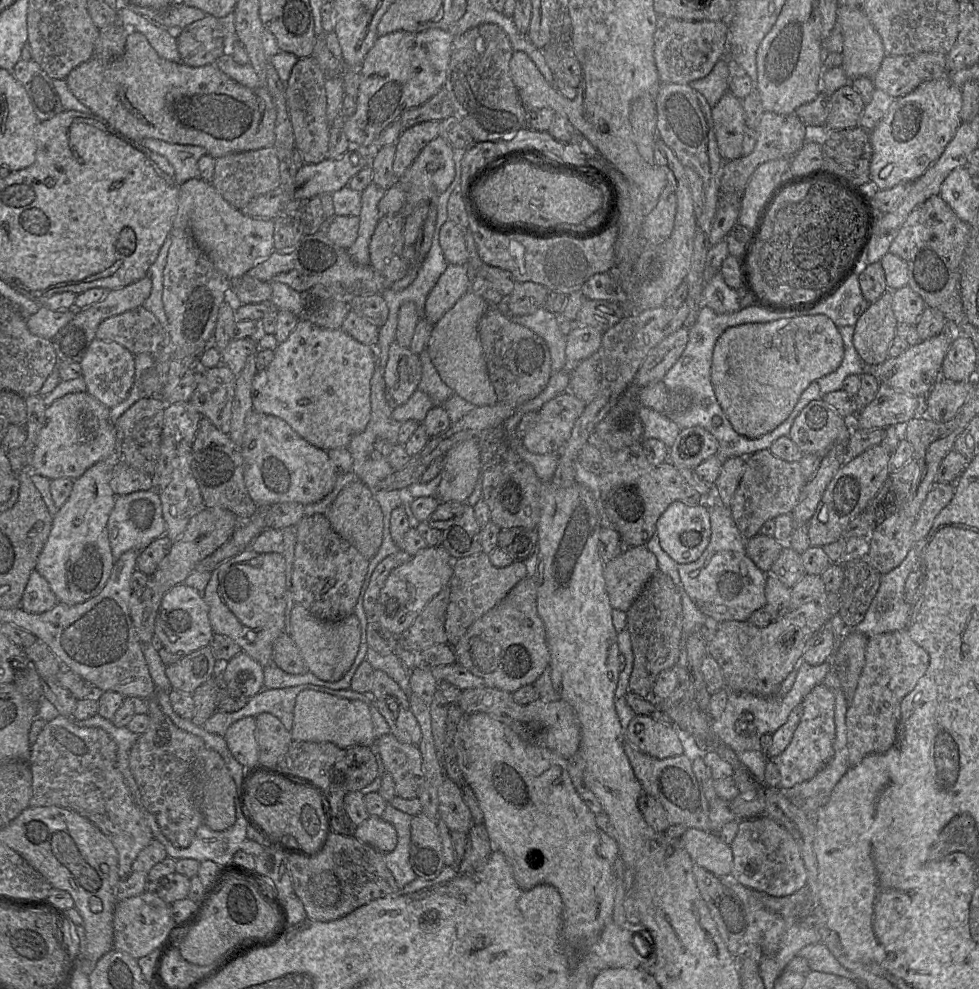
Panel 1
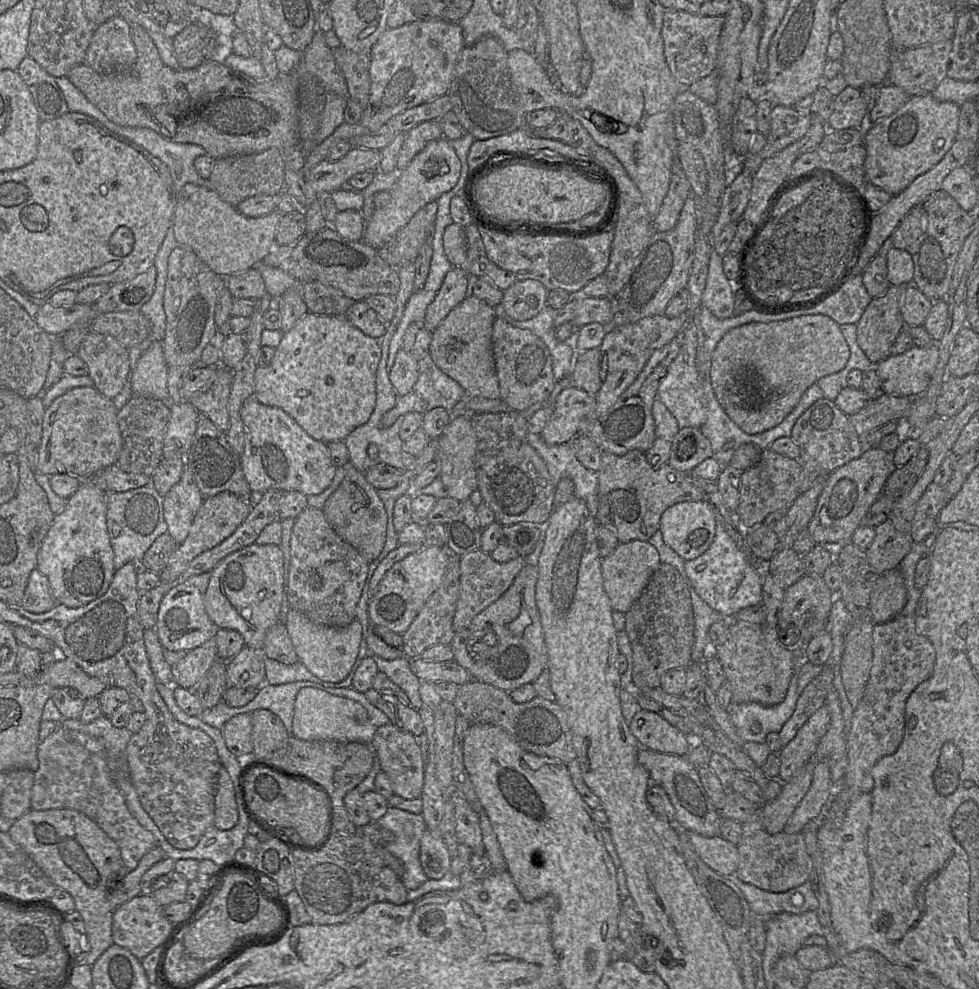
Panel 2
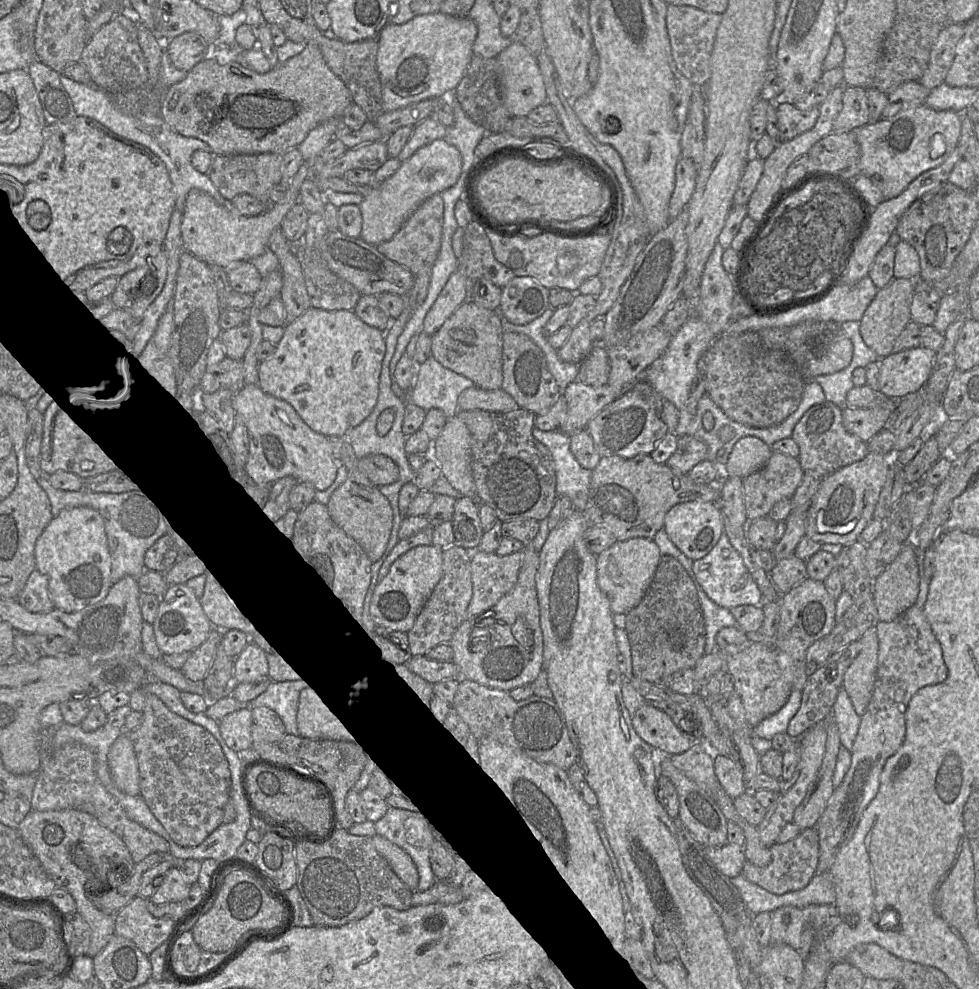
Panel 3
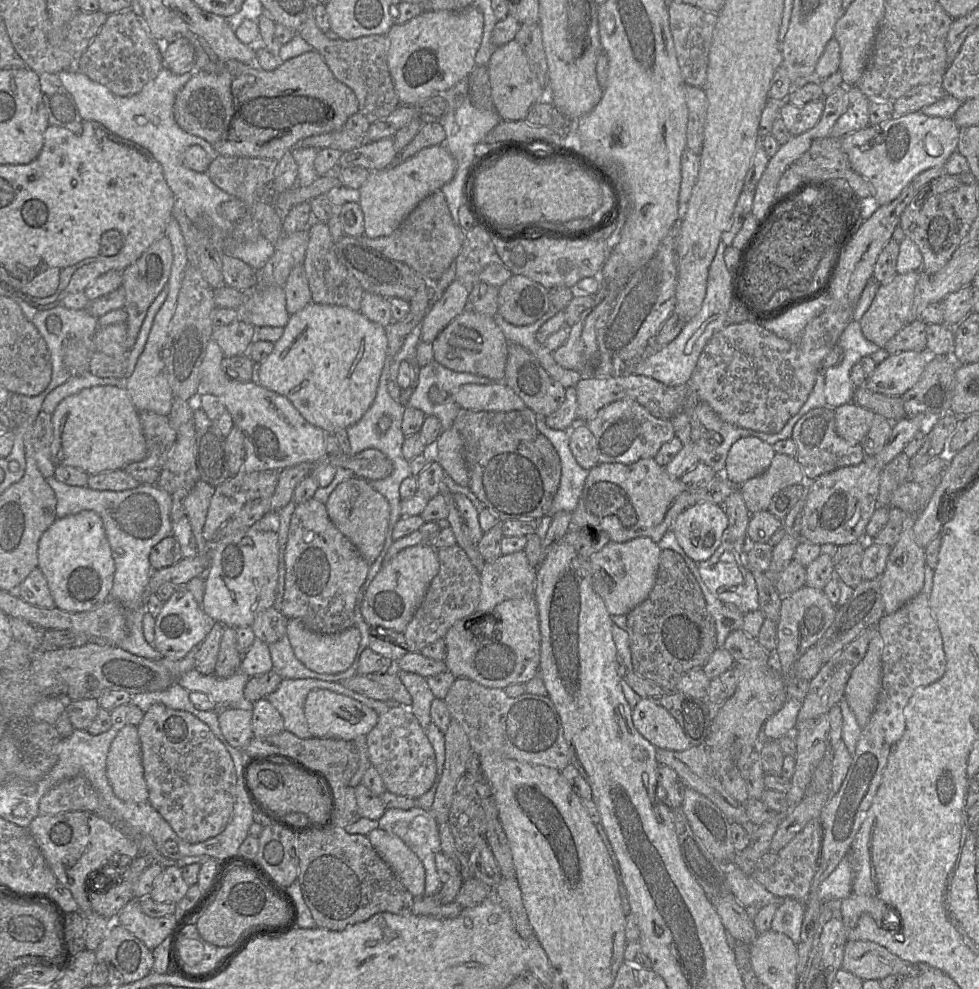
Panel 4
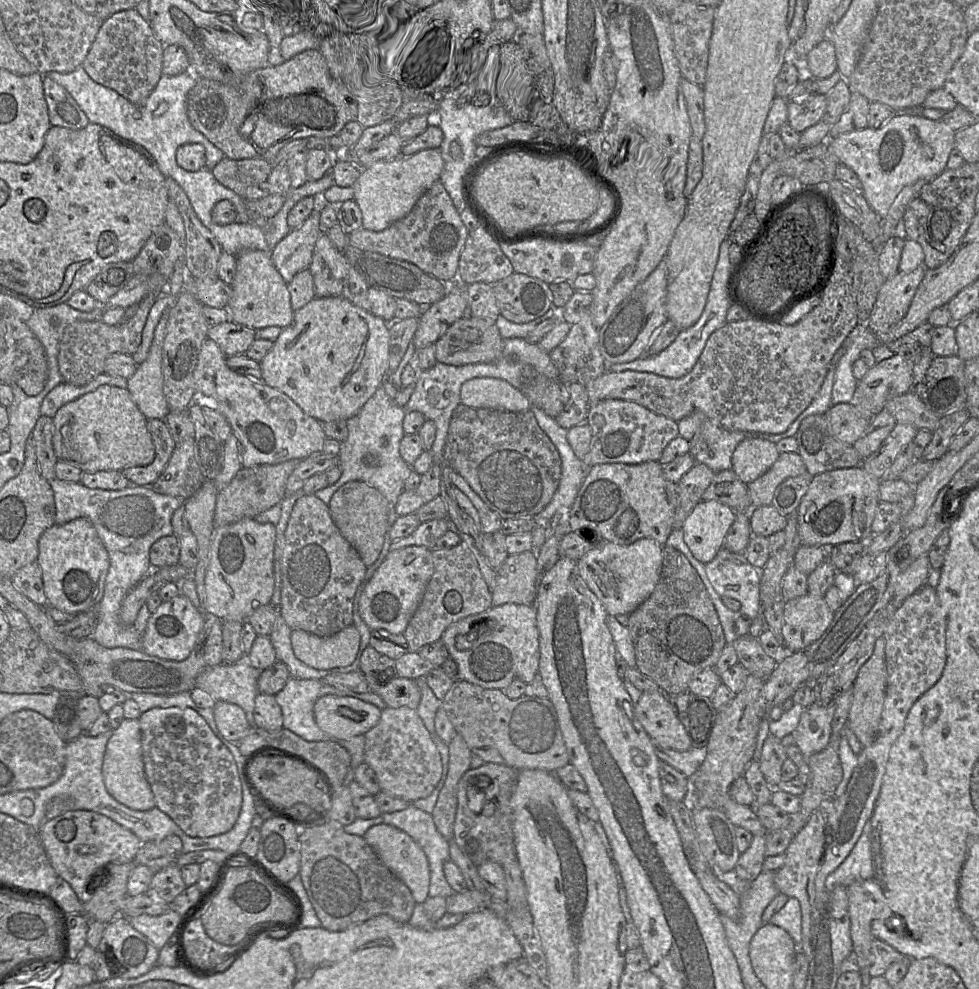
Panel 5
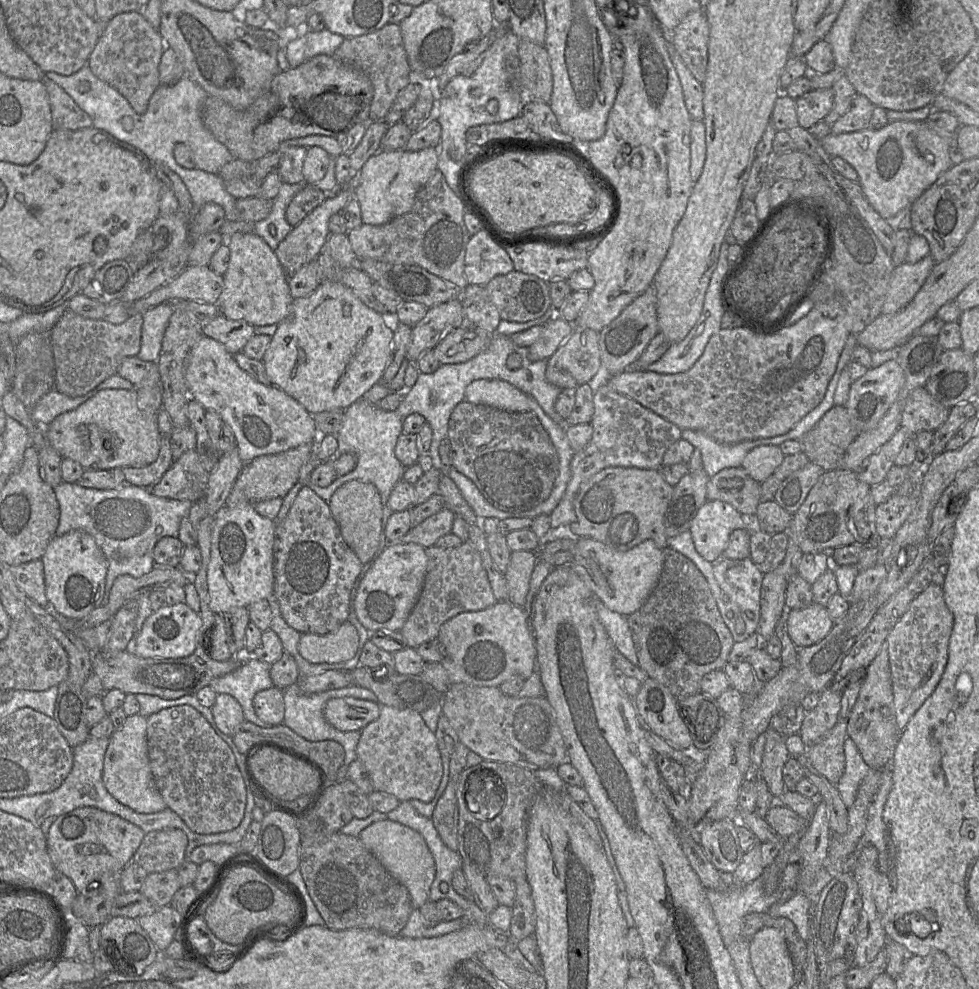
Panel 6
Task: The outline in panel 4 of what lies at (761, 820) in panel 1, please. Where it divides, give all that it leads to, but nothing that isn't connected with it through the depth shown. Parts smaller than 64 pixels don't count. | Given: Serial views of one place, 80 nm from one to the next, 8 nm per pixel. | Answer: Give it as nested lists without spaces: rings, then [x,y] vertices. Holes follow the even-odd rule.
[[[819,818],[812,819],[788,844],[777,852],[777,860],[768,869],[757,869],[754,879],[778,898],[793,898],[805,903],[819,865],[822,848],[822,826]]]

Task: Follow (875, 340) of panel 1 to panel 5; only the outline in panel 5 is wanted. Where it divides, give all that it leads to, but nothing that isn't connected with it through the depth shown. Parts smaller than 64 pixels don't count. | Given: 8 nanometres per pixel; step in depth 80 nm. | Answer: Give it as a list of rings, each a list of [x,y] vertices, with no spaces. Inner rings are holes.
[[[923,263],[909,273],[899,271],[884,281],[867,321],[874,334],[884,334],[904,318],[926,270]]]

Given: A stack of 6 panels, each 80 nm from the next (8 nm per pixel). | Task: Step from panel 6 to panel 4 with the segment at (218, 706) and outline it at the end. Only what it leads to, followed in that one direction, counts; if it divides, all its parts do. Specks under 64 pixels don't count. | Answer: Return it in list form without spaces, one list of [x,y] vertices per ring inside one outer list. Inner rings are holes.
[[[226,708],[218,713],[219,726],[226,741],[243,750],[254,737],[252,731],[252,710]]]

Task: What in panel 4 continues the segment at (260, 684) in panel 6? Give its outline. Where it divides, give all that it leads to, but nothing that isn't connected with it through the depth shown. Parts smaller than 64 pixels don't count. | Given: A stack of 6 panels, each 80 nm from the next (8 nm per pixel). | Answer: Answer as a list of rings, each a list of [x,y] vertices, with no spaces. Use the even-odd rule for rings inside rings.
[[[193,669],[183,674],[177,683],[188,691],[198,691],[209,696],[217,706],[229,706],[253,710],[253,704],[246,700],[244,688],[250,677],[241,671],[228,678],[214,674],[204,675]]]

